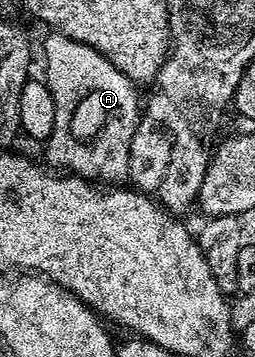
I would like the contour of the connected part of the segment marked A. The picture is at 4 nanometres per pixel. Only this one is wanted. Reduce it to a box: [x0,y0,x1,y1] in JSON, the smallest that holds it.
[44,33,140,185]

